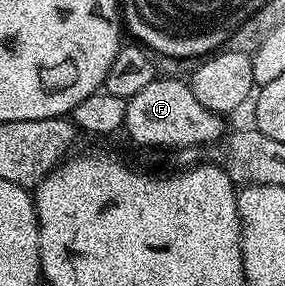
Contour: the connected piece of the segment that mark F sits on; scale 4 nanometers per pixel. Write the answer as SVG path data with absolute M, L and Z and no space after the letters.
M156 78L153 82L149 82L149 86L145 86L145 90L141 90L141 94L132 96L127 101L125 132L128 132L137 143L148 144L151 148L195 148L198 144L210 146L223 139L225 136L223 120L224 117L220 113L209 110L201 106L201 102L197 102L190 83L183 81L182 84L179 80Z

